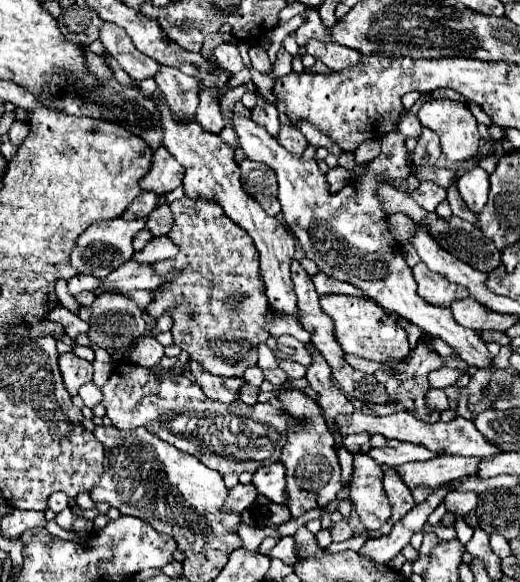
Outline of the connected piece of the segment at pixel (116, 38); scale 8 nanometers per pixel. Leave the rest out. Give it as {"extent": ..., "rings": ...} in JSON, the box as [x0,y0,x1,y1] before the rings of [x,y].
{"extent":[99,22,159,80],"rings":[[[105,22],[101,28],[101,34],[99,34],[99,40],[133,80],[143,80],[143,78],[155,76],[159,62],[153,62],[153,58],[141,54],[133,46],[133,40],[125,32],[125,28],[121,28],[113,22]]]}

